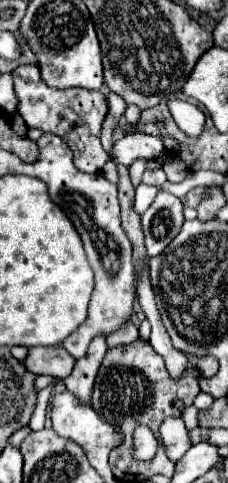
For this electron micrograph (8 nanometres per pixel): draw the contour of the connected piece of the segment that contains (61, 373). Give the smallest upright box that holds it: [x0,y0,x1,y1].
[25,346,75,378]

